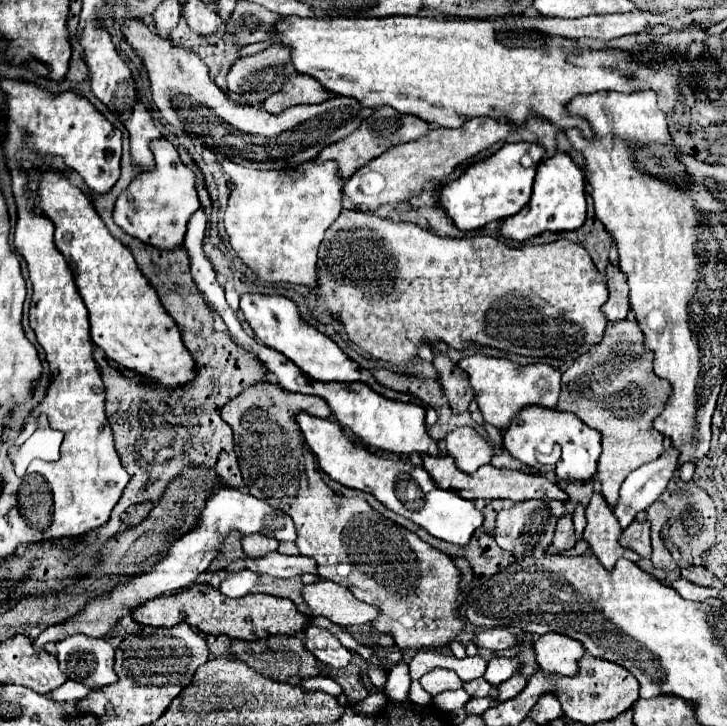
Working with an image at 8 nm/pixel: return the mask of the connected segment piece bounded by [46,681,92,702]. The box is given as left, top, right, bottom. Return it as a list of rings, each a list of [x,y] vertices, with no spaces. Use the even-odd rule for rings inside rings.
[[[68,681],[68,683],[61,685],[60,689],[52,691],[52,693],[46,695],[46,697],[53,701],[63,702],[66,701],[66,699],[82,699],[82,697],[86,697],[90,691],[92,691],[92,689],[86,687],[86,685],[80,685],[80,683]]]

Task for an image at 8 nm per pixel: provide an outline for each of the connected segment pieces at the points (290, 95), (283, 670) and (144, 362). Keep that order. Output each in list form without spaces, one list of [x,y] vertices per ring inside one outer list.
[[[294,75],[280,91],[270,95],[262,103],[262,109],[266,109],[272,115],[278,115],[288,107],[314,105],[322,103],[324,99],[330,99],[330,93],[324,91],[320,83],[316,83],[316,79],[310,79],[308,75]]]
[[[272,635],[266,641],[232,641],[232,657],[248,663],[254,671],[262,673],[264,677],[270,677],[274,681],[298,685],[302,679],[318,677],[318,659],[310,655],[310,651],[304,653],[304,641],[300,637],[286,637],[286,635]]]
[[[46,171],[46,173],[42,173],[38,197],[40,197],[40,201],[36,205],[42,209],[42,213],[48,219],[52,219],[52,223],[56,227],[56,235],[54,235],[56,247],[60,249],[60,253],[64,255],[64,259],[68,261],[68,265],[74,271],[78,293],[84,299],[84,305],[88,309],[92,341],[118,367],[130,369],[130,371],[146,377],[146,381],[154,381],[156,385],[164,387],[164,389],[176,389],[176,387],[190,383],[196,375],[196,363],[182,341],[178,323],[162,307],[158,293],[154,291],[154,287],[150,287],[150,281],[138,269],[130,249],[126,245],[122,245],[116,237],[110,235],[110,231],[102,223],[94,205],[86,199],[86,195],[78,187],[70,185],[70,181],[66,177],[62,177],[60,173]]]

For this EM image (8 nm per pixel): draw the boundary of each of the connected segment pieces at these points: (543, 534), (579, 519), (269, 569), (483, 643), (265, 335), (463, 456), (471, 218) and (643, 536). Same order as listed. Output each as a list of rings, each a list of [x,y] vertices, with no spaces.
[[[522,501],[510,509],[502,509],[496,519],[494,537],[504,551],[524,551],[524,547],[546,549],[552,543],[556,517],[546,501]]]
[[[578,505],[574,511],[574,527],[576,527],[576,539],[580,541],[583,538],[584,527],[586,527],[586,517],[584,517],[584,507]]]
[[[268,553],[260,559],[242,559],[228,565],[228,573],[250,569],[254,573],[266,573],[272,577],[296,577],[304,573],[316,573],[316,563],[310,557],[290,557],[282,553]]]
[[[496,627],[496,629],[476,633],[474,641],[478,643],[478,647],[486,647],[486,649],[492,649],[492,651],[502,651],[502,649],[514,647],[518,643],[518,635],[508,631],[508,629]]]
[[[246,293],[242,295],[240,299],[240,309],[248,321],[248,325],[252,327],[254,335],[258,341],[262,341],[264,345],[280,351],[282,355],[286,355],[294,365],[298,365],[298,369],[302,373],[306,373],[310,379],[314,381],[322,381],[322,383],[354,383],[354,381],[360,381],[360,383],[366,383],[370,385],[376,393],[388,397],[388,399],[394,399],[394,401],[406,401],[406,403],[416,403],[418,399],[414,399],[412,395],[406,395],[406,393],[398,393],[398,391],[392,391],[392,389],[386,389],[382,387],[370,373],[364,373],[362,367],[348,359],[340,347],[330,339],[326,337],[324,333],[320,333],[316,327],[308,325],[306,321],[300,319],[298,315],[298,309],[296,305],[286,299],[286,297],[280,297],[280,295],[258,295],[258,293]]]
[[[458,427],[450,435],[446,435],[444,451],[464,473],[474,473],[478,467],[490,463],[494,455],[490,443],[484,441],[484,437],[480,437],[472,427]]]
[[[506,143],[498,153],[474,163],[460,175],[460,179],[442,187],[440,203],[462,231],[480,229],[486,223],[508,219],[530,201],[532,181],[542,157],[544,149],[536,143]]]
[[[632,521],[620,535],[620,545],[636,551],[640,557],[650,559],[650,523],[638,523]]]

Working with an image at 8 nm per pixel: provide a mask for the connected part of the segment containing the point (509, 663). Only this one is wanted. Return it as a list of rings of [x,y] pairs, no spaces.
[[[494,657],[494,659],[490,659],[484,677],[488,683],[498,685],[498,683],[504,683],[506,679],[510,679],[514,673],[518,673],[518,667],[520,667],[520,663],[516,657]]]

